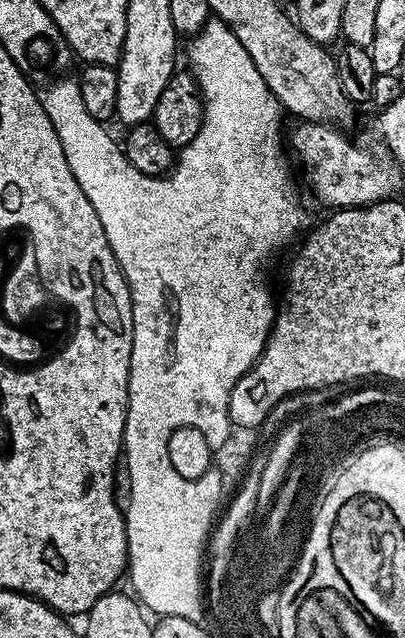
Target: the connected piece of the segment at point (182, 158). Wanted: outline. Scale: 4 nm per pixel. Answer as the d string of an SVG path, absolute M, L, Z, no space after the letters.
M214 17L207 20L206 25L196 35L190 36L187 47L187 59L195 80L199 83L201 97L203 98L203 124L197 129L197 137L189 141L178 152L174 166L164 176L146 176L145 173L135 171L130 161L124 157L118 159L102 159L95 146L99 139L105 146L111 147L115 139L109 132L103 131L99 135L97 121L85 109L85 101L81 101L81 89L78 78L59 79L55 84L44 86L41 91L43 108L49 113L49 121L53 121L53 129L59 131L61 149L65 149L65 161L69 161L69 169L73 169L73 177L77 177L77 185L81 185L81 193L89 197L89 205L97 209L97 217L101 217L101 229L105 229L105 237L109 237L109 249L113 249L113 257L117 257L119 271L125 277L127 288L131 294L131 312L133 313L133 349L131 350L131 368L129 369L129 397L127 398L127 424L123 430L123 450L125 463L127 459L127 479L131 482L131 500L125 503L125 518L127 520L127 558L129 560L129 579L131 575L130 590L137 596L138 602L148 612L156 611L156 616L172 615L185 617L196 621L202 620L205 609L201 605L200 575L205 568L205 533L208 532L208 519L213 511L213 501L210 497L187 497L191 499L171 499L181 480L177 469L169 465L167 446L169 437L177 429L192 427L201 429L205 433L205 441L209 441L212 449L223 449L227 438L233 432L233 424L229 417L229 393L233 385L245 372L251 368L261 357L267 340L270 339L275 325L277 314L277 299L271 296L267 283L263 280L263 266L278 253L282 247L294 244L300 238L301 232L308 226L307 211L299 200L299 187L291 180L291 163L288 148L285 146L285 131L279 118L285 115L275 94L265 85L265 77L257 73L257 65L253 65L253 57L245 53L245 45L237 41L237 37L225 25Z

